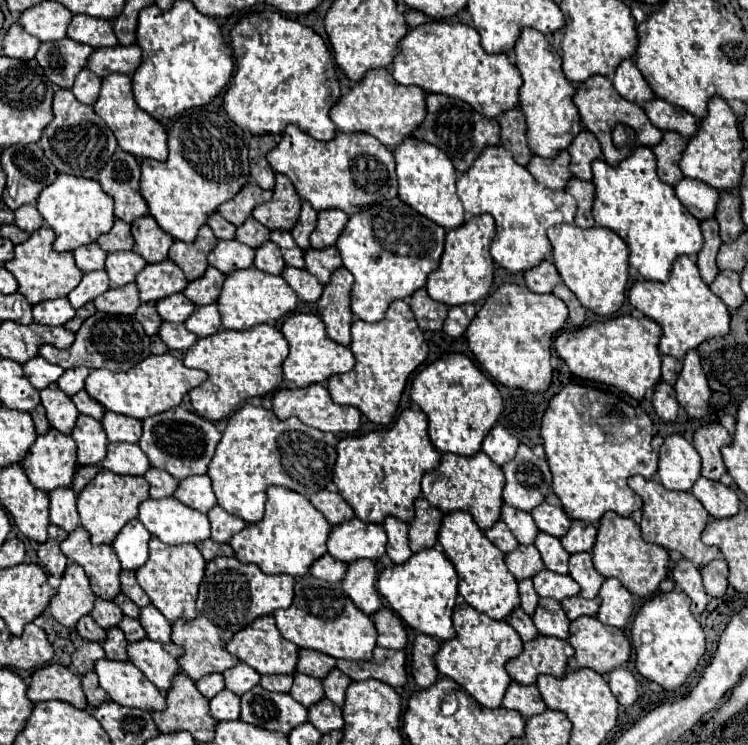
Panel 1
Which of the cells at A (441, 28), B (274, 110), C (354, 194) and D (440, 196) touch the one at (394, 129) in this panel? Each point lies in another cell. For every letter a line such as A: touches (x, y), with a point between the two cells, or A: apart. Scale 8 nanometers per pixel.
A: touches (404, 84)
B: touches (330, 110)
C: touches (369, 134)
D: touches (401, 141)

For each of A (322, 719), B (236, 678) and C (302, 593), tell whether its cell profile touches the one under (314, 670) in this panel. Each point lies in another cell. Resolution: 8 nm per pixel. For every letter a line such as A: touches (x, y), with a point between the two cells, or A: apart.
A: apart
B: apart
C: touches (319, 652)

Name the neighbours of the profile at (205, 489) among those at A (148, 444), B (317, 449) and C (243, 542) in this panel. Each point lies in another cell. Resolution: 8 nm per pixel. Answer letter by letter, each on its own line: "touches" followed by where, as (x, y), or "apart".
A: touches (192, 475)
B: touches (212, 487)
C: apart

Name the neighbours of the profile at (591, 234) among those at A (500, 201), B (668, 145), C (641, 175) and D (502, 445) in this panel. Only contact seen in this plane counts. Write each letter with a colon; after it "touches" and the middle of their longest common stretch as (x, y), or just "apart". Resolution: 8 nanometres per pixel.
A: touches (547, 235)
B: apart
C: touches (619, 236)
D: apart

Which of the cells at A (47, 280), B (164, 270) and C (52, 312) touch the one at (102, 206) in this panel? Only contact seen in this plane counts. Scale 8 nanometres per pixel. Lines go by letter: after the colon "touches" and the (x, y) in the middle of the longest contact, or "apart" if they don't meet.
A: touches (54, 240)
B: apart
C: apart

